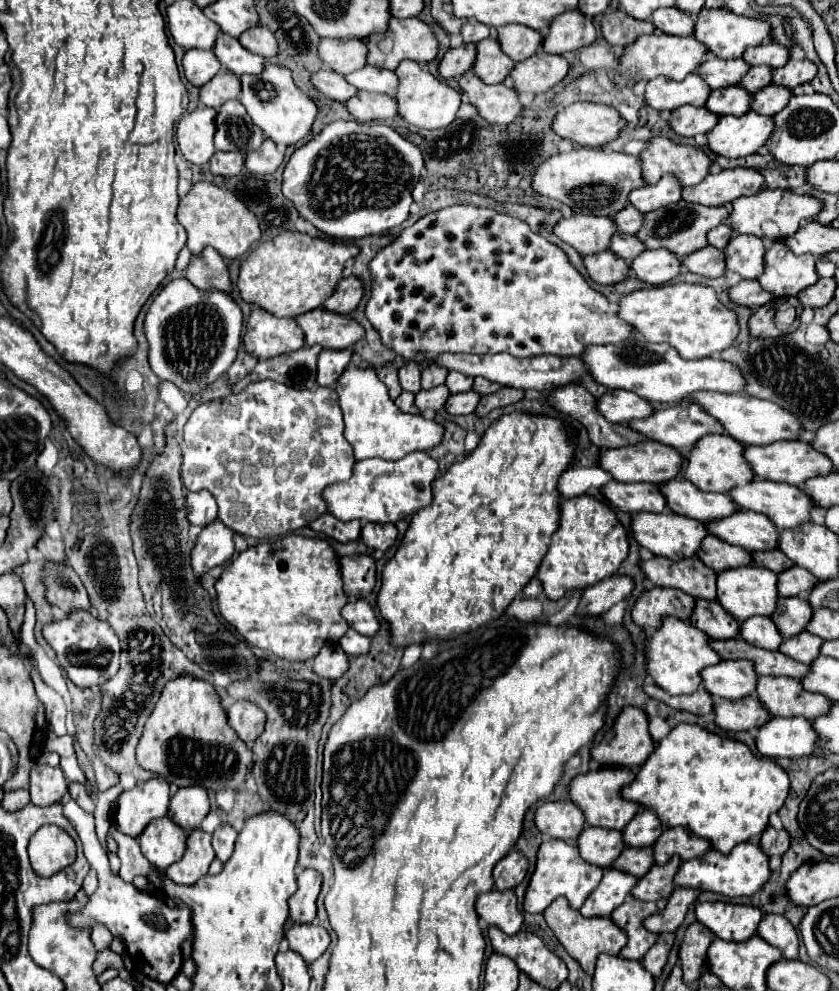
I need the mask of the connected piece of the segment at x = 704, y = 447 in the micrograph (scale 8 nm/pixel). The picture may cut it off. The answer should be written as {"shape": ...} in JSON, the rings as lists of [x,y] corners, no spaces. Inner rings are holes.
{"shape":[[[707,435],[695,443],[695,447],[685,455],[687,467],[683,467],[683,477],[689,479],[701,491],[729,493],[739,483],[749,483],[755,473],[743,459],[743,445],[727,435]]]}

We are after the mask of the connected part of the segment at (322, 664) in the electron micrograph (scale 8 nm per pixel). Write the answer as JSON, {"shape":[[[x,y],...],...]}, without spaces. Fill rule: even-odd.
{"shape":[[[323,647],[323,651],[313,659],[313,671],[325,679],[339,679],[347,667],[349,661],[341,647]]]}

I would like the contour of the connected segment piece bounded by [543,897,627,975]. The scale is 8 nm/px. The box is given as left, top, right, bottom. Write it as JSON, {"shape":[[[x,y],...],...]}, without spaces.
{"shape":[[[559,897],[555,899],[547,911],[543,913],[549,929],[553,931],[553,935],[559,939],[559,943],[567,949],[567,953],[579,961],[579,965],[583,967],[583,971],[587,975],[591,975],[595,971],[595,961],[597,961],[597,955],[599,953],[611,953],[611,955],[619,955],[621,947],[627,943],[627,937],[625,933],[611,921],[611,919],[587,919],[583,917],[579,911],[571,909],[567,899],[565,897]]]}

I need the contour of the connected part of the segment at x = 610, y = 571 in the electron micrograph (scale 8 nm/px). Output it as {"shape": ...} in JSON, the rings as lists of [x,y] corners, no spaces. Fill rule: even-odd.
{"shape":[[[579,495],[561,501],[559,511],[559,527],[553,533],[549,551],[537,571],[537,579],[543,585],[543,593],[551,601],[561,599],[565,595],[563,591],[583,591],[599,583],[601,579],[615,575],[629,549],[627,531],[617,521],[615,513],[609,509],[607,503],[597,501],[589,495]]]}

